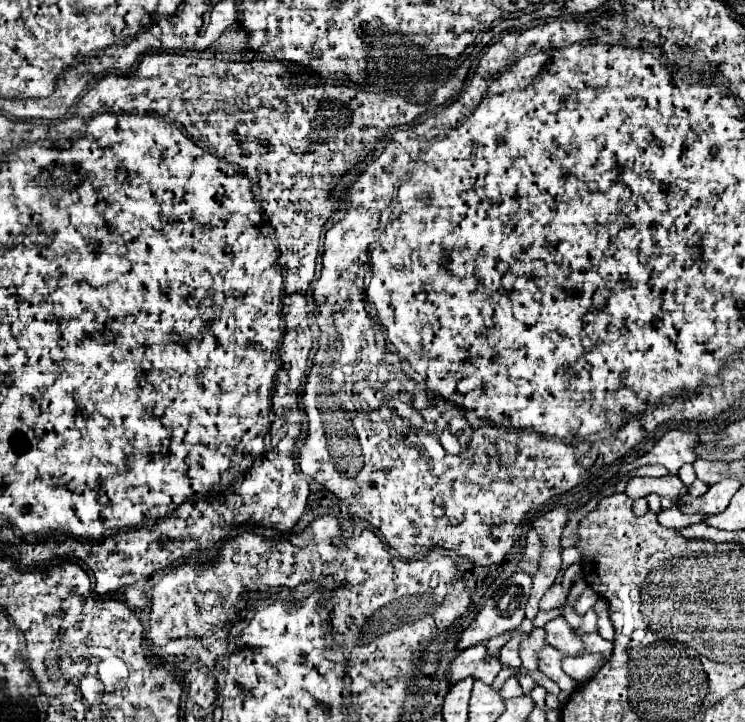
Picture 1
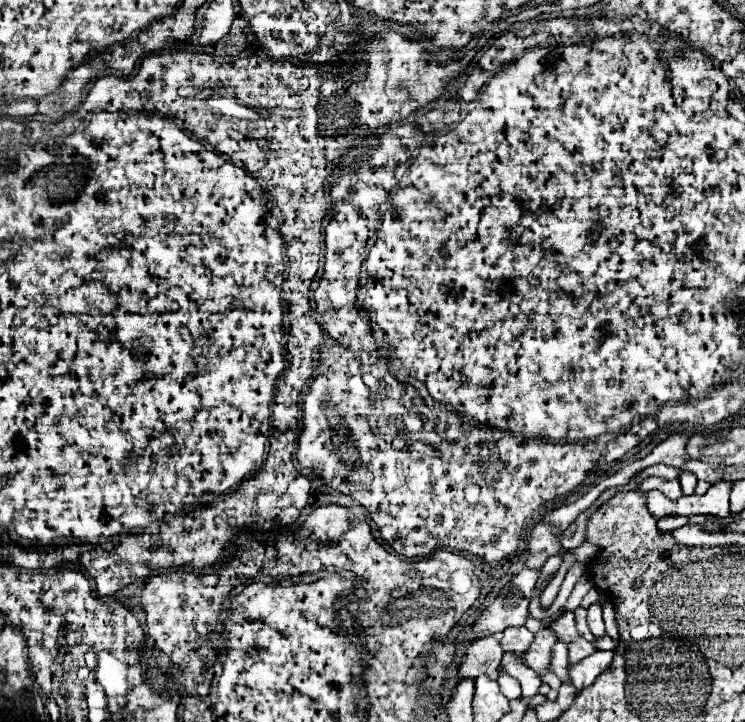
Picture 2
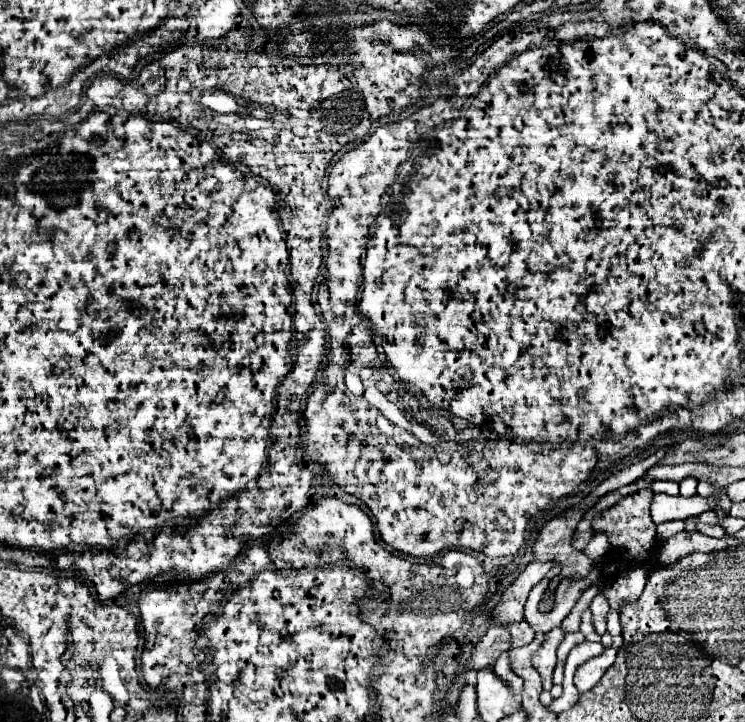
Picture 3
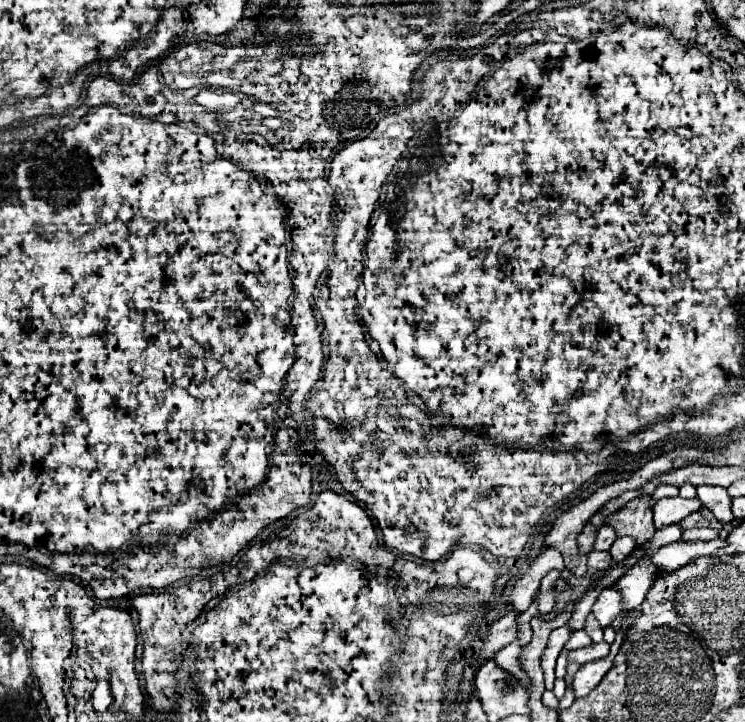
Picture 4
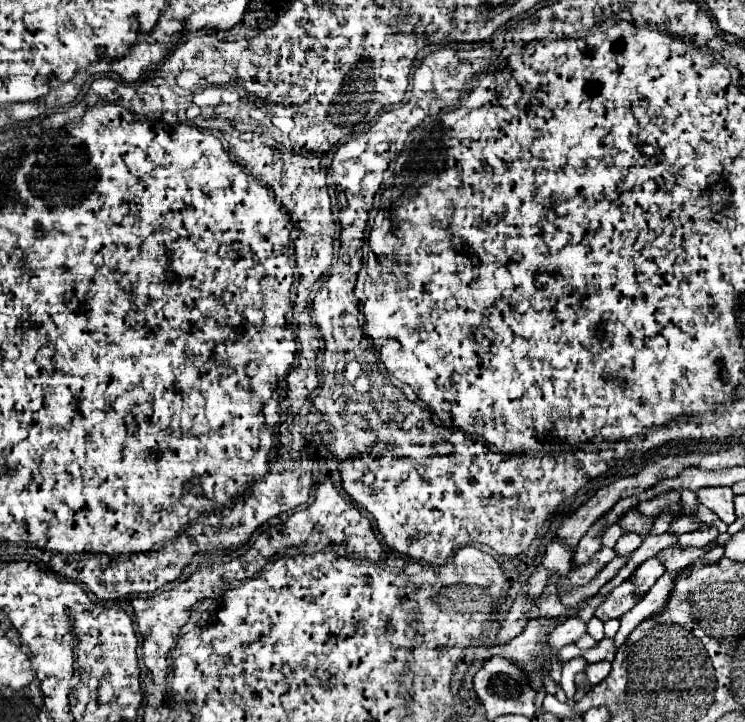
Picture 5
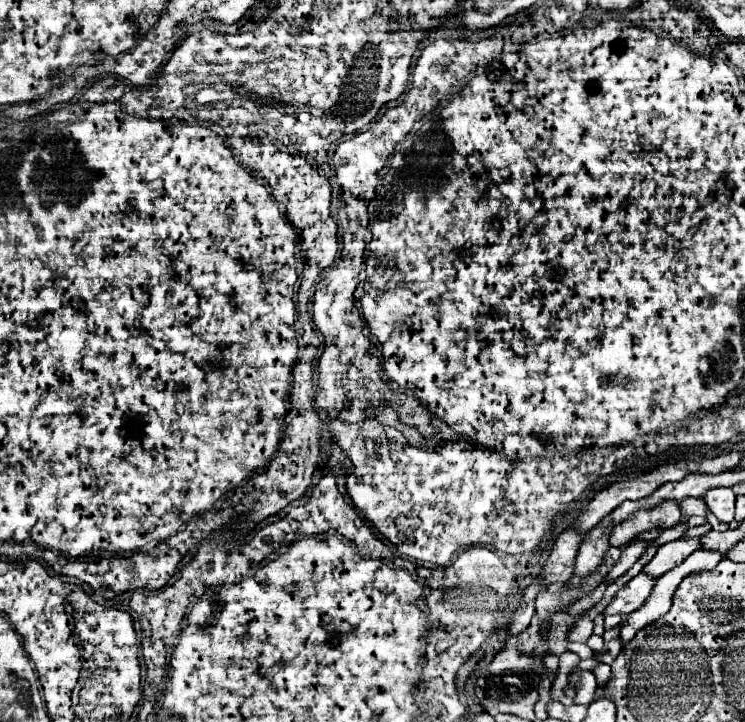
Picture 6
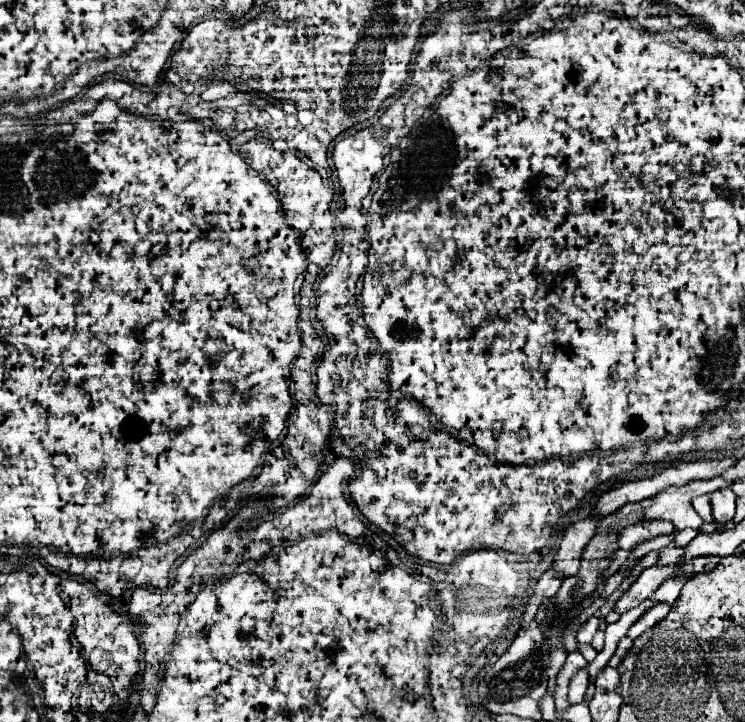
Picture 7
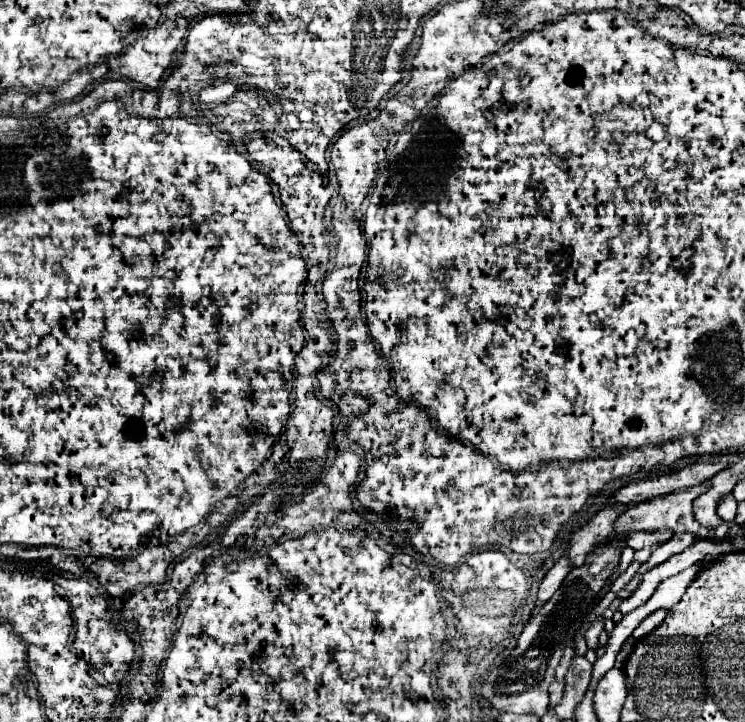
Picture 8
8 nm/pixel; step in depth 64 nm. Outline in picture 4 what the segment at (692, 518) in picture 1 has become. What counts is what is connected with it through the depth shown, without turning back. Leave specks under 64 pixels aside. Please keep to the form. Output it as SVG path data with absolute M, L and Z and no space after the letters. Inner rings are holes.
M670 524L670 526L664 526L664 528L656 530L656 534L654 534L652 540L650 540L650 556L652 556L660 546L664 546L664 544L668 544L668 542L680 540L680 536L682 536L680 524Z

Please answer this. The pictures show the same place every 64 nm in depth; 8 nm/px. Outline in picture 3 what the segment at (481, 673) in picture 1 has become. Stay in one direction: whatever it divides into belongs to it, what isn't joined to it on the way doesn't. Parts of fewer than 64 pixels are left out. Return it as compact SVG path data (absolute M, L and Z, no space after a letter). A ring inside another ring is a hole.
M490 626L488 632L476 642L468 668L470 670L482 670L482 668L492 668L502 652L510 648L510 634L506 626Z

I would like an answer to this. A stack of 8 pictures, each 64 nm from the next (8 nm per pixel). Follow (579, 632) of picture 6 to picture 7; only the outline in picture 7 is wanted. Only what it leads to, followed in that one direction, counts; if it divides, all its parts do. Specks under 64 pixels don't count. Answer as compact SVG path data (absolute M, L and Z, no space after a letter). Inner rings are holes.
M588 618L588 622L578 630L576 634L576 640L578 642L584 642L584 644L590 644L592 642L592 636L598 632L598 618Z

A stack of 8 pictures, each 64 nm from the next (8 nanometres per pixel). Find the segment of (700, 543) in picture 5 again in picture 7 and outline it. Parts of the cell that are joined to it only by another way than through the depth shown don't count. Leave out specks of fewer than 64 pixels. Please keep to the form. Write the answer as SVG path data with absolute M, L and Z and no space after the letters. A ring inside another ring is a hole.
M669 544L666 548L662 548L662 550L658 552L658 562L656 562L656 566L666 566L679 563L681 558L685 555L685 550L686 547L678 548Z

